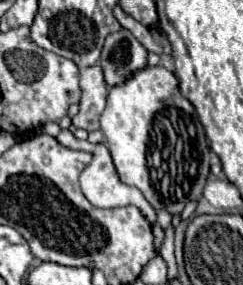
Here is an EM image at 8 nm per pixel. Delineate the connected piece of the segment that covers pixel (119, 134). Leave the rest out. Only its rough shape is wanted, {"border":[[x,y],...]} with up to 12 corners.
{"border":[[172,71],[108,89],[100,131],[156,211],[198,201],[210,149]]}

